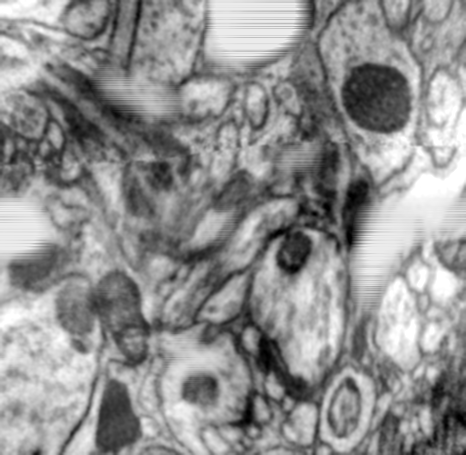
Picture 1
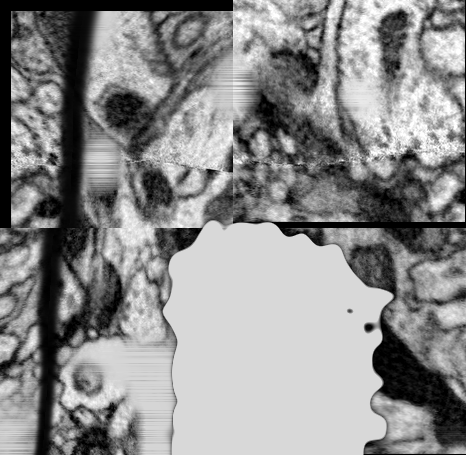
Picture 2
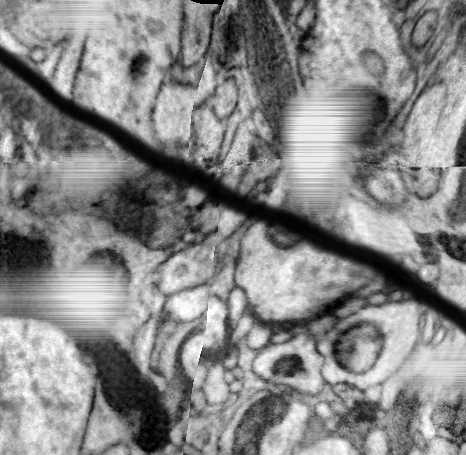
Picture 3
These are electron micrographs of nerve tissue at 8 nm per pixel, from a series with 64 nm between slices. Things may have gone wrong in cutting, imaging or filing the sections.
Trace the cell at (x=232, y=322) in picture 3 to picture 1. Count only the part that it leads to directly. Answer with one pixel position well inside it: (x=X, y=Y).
(x=253, y=343)

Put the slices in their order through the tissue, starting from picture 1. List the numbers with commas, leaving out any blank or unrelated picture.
1, 3, 2

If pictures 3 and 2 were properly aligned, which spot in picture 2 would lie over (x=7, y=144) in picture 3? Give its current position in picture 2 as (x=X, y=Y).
(x=263, y=146)

